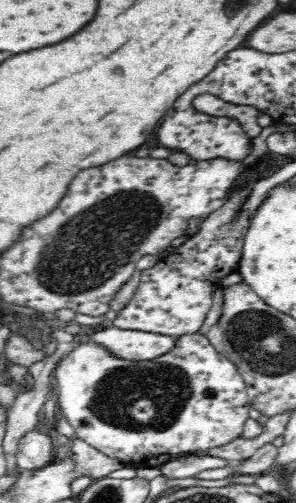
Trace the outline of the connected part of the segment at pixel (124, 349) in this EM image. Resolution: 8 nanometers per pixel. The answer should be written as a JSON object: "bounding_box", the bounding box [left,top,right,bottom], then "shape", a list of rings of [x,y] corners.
{"bounding_box":[91,328,176,361],"shape":[[[105,328],[91,339],[107,346],[116,358],[129,361],[151,361],[170,353],[175,348],[176,337],[164,334]]]}

